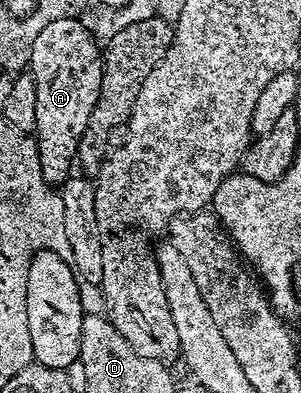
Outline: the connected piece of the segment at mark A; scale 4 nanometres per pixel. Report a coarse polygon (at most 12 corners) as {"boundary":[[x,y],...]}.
{"boundary":[[65,16],[32,42],[40,174],[72,176],[102,48]]}

